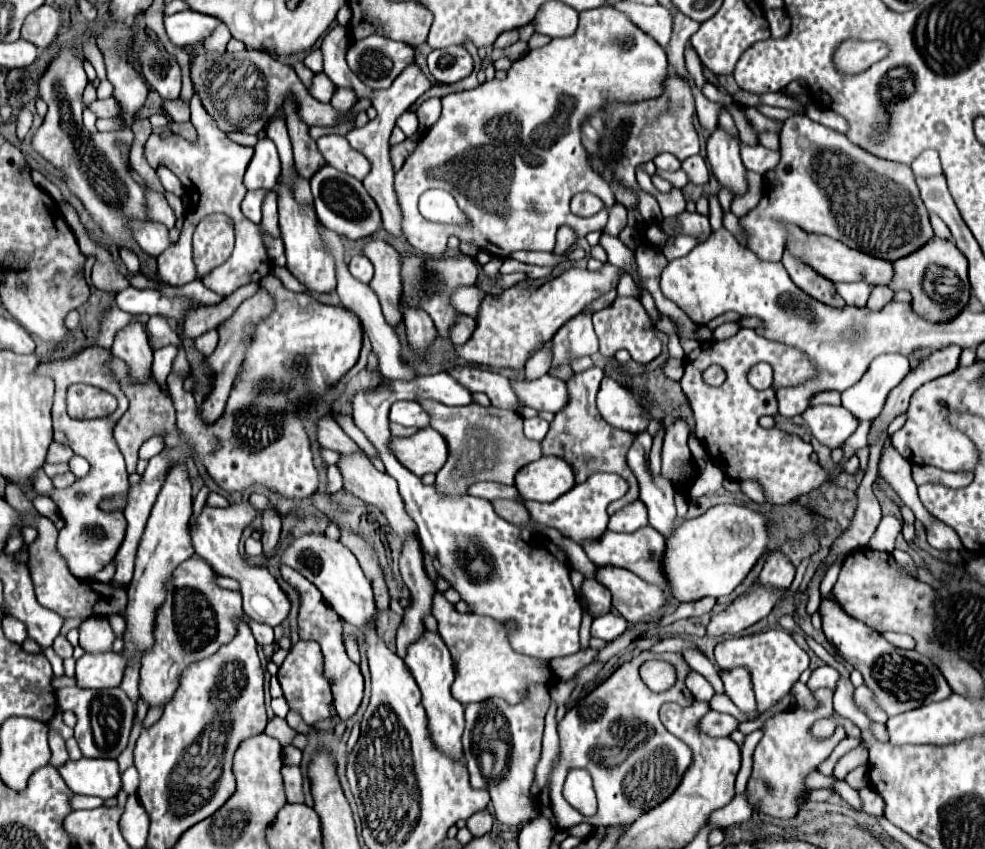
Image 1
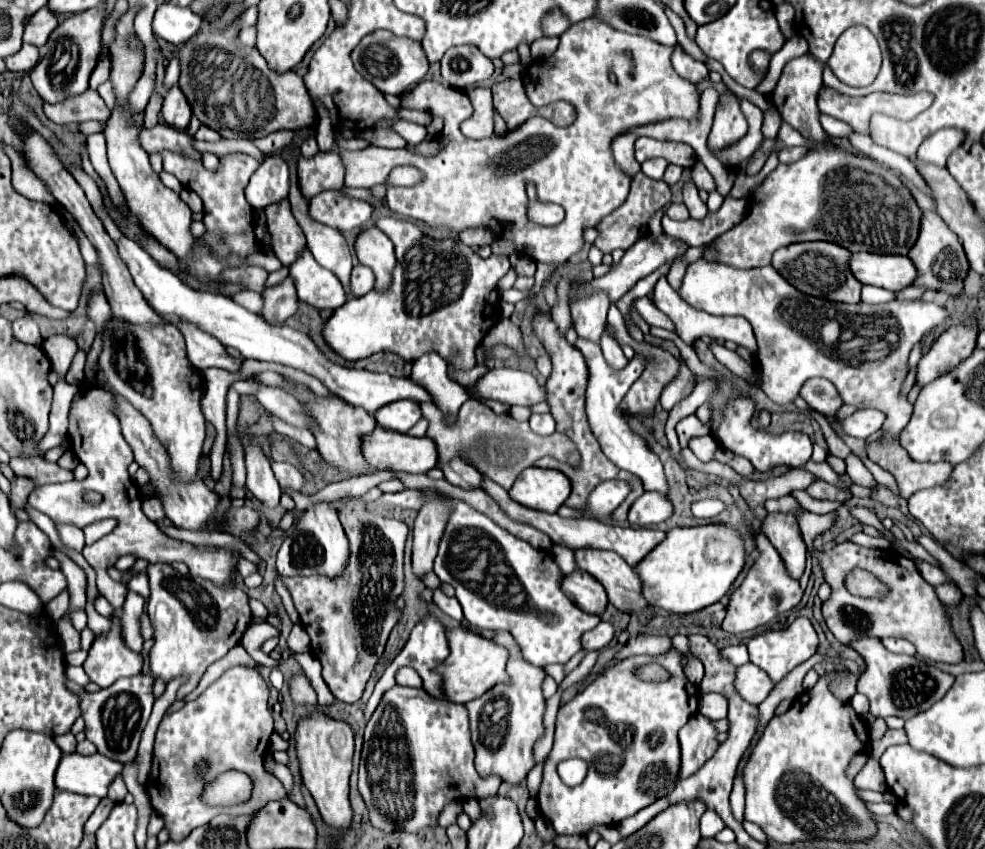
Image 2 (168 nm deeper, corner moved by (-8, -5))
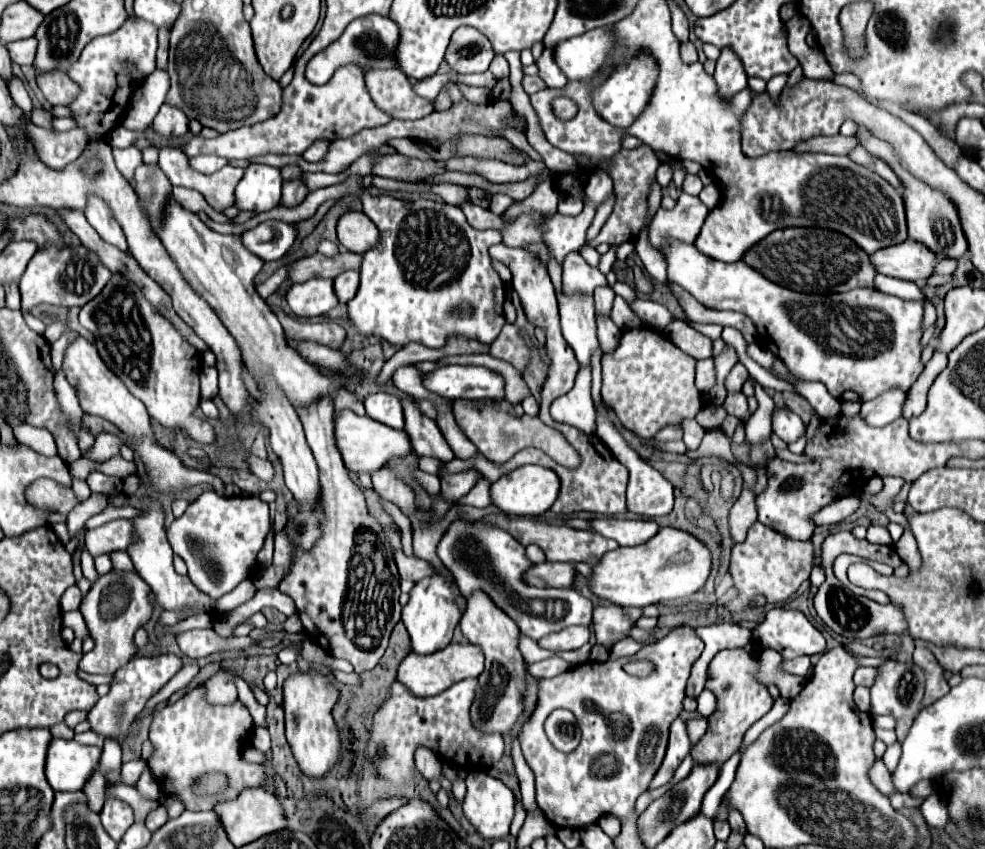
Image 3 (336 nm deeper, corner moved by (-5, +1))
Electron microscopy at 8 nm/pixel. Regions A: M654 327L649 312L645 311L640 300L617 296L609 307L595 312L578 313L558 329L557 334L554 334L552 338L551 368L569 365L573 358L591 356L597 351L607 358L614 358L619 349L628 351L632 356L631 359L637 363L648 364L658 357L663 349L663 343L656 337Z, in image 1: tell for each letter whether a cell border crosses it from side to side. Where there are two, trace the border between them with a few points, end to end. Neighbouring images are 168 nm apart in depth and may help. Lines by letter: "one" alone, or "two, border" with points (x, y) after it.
A: two, border (593, 312), (590, 321), (597, 336), (599, 350)

